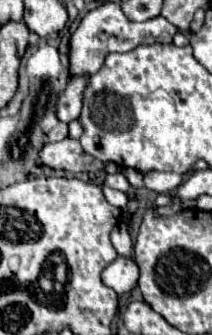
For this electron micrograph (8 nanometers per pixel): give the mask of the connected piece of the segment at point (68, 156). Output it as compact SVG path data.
M63 139L59 143L47 143L39 151L39 159L43 167L55 171L101 171L103 161L83 153L79 141Z

